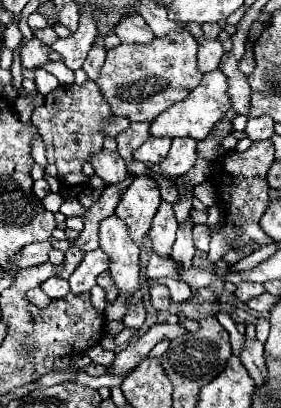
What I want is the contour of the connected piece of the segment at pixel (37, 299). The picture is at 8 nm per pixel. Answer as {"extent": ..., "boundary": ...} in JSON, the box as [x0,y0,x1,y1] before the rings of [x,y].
{"extent":[27,287,51,307],"boundary":[[[41,287],[29,289],[29,291],[27,291],[27,299],[29,299],[33,305],[37,305],[37,307],[47,307],[49,301],[51,301],[51,299],[45,295],[45,291],[43,291]]]}

